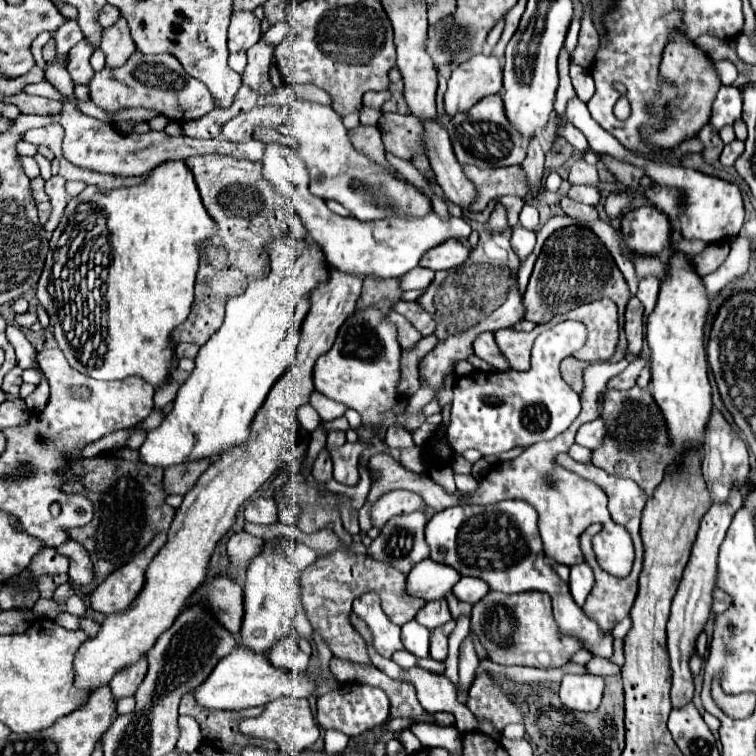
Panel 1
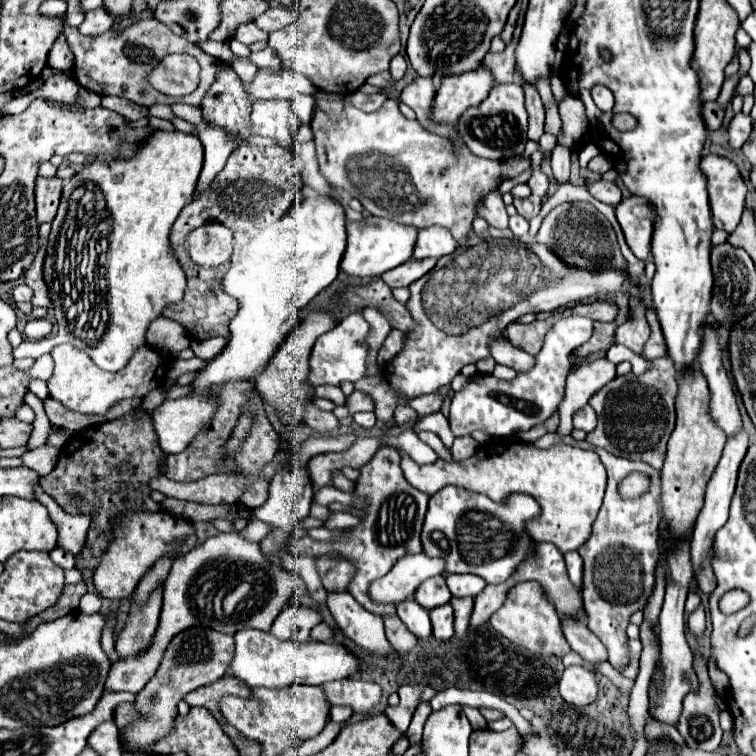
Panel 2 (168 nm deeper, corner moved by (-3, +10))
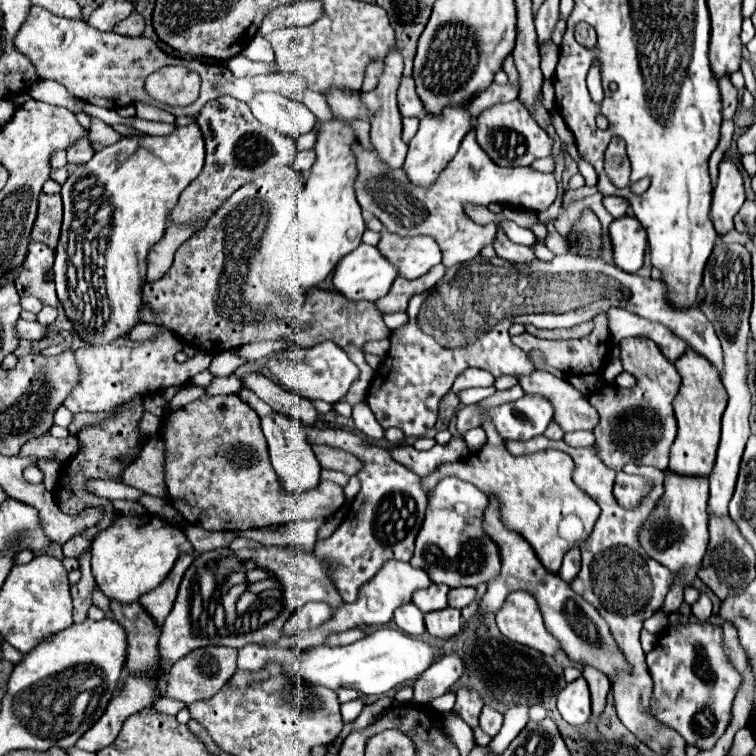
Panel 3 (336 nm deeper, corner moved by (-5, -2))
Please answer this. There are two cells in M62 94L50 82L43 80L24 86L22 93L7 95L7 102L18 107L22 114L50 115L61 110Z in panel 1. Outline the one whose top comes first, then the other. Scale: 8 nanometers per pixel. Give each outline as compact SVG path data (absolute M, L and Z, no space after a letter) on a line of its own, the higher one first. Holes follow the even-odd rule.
M43 80L39 83L31 83L24 86L22 93L26 93L28 95L36 95L45 97L48 99L53 99L56 101L62 101L62 94L53 87L50 82L46 82Z
M26 93L7 95L7 102L16 105L22 114L50 115L62 107L60 101Z

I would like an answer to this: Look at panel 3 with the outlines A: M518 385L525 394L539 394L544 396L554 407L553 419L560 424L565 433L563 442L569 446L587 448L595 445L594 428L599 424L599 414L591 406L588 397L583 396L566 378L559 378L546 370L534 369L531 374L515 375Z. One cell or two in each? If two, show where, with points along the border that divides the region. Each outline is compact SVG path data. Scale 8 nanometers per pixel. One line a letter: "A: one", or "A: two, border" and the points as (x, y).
A: two, border (592, 431), (576, 430), (565, 433)

